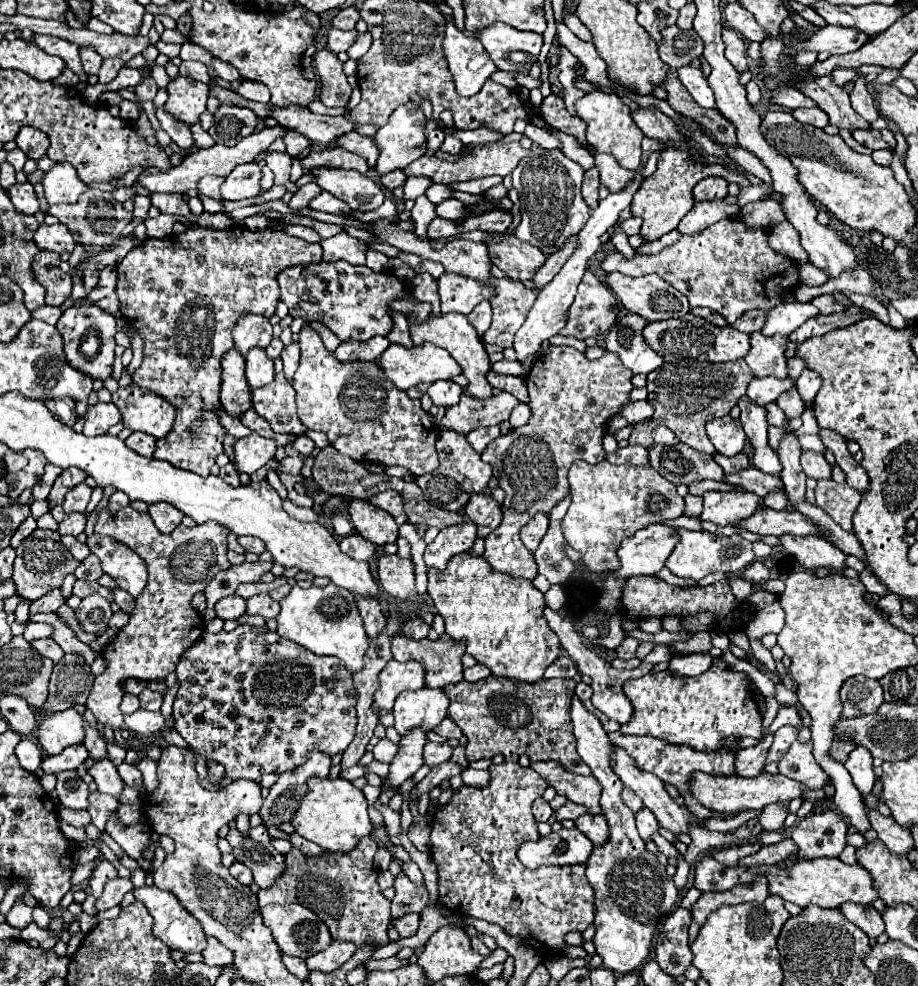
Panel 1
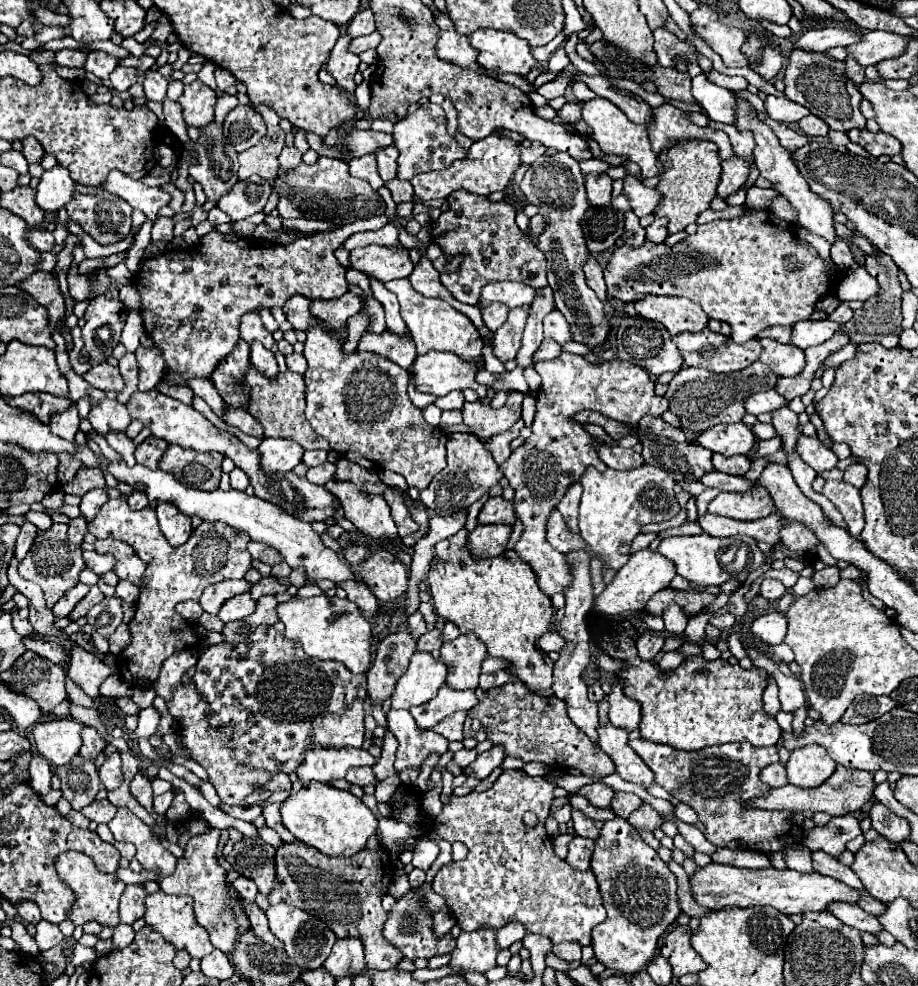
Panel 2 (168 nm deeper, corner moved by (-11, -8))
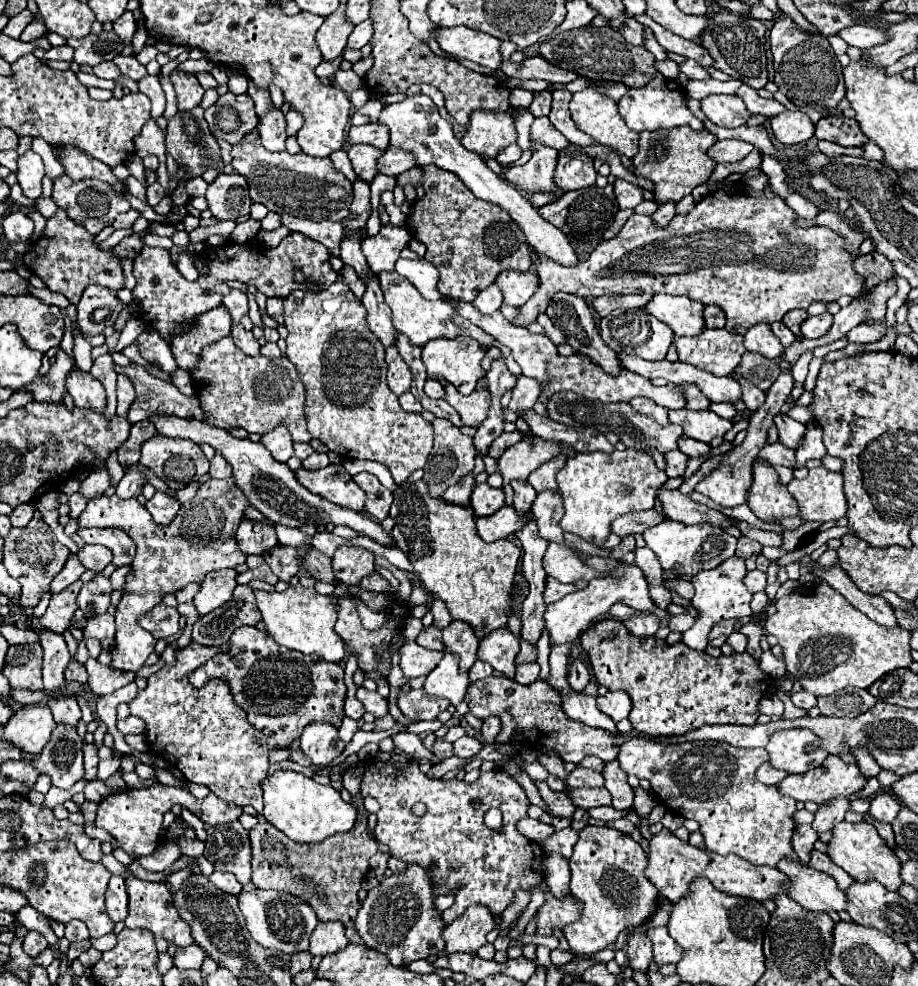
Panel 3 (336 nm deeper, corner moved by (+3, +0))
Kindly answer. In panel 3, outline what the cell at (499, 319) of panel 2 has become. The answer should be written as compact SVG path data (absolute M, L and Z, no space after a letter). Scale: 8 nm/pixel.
M492 284L488 288L484 288L476 298L474 298L474 308L480 312L480 314L492 314L496 312L500 306L502 306L502 292Z

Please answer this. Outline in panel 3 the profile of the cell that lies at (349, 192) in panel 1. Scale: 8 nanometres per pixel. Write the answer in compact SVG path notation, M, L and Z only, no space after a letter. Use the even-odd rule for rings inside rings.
M244 140L232 148L232 158L234 172L246 176L250 184L250 198L264 204L272 212L280 210L280 214L284 212L290 216L304 216L316 222L324 218L340 222L350 212L350 204L354 200L352 182L332 166L330 158L314 158L304 152L288 154L286 150L268 152L266 148L262 148L262 144L248 144ZM302 178L312 180L314 186L306 188L304 184L298 184Z

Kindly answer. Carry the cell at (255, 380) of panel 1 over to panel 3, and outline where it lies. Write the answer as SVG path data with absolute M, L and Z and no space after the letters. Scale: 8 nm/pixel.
M234 324L232 326L232 340L234 340L234 344L244 352L244 354L248 354L248 356L258 356L260 354L260 344L258 344L258 340L252 336L252 332L246 332L240 324Z

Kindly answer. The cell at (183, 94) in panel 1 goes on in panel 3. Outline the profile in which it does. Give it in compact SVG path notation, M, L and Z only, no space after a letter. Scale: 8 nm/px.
M174 70L170 74L170 80L174 84L176 102L178 102L178 108L180 110L190 110L190 108L194 108L194 106L200 104L202 94L204 94L204 88L198 84L198 80L196 80L194 74Z

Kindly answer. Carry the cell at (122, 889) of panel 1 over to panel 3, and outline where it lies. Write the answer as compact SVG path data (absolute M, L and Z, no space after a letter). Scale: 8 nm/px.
M112 876L106 890L106 910L112 922L120 922L128 914L128 894L122 876Z

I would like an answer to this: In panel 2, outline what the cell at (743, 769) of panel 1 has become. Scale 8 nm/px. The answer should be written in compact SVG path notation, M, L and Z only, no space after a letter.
M778 762L778 764L770 764L762 770L760 774L762 782L768 784L770 788L778 788L778 786L786 786L788 780L786 780L786 768Z

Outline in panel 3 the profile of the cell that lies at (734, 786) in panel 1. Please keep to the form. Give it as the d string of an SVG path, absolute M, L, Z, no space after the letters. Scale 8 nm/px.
M828 756L820 768L814 768L814 770L804 772L804 774L788 774L778 784L778 792L782 796L792 796L798 802L812 800L818 806L824 806L838 796L844 796L844 798L854 796L856 792L860 792L864 788L864 784L866 784L866 778L860 774L860 768L856 764L846 764L838 756Z

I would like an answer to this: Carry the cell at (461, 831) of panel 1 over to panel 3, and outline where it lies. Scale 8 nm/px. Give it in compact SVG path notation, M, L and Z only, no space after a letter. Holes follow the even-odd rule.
M376 758L366 762L360 796L374 796L380 802L380 810L376 814L378 822L374 828L376 840L386 844L392 856L426 868L434 882L436 896L454 894L454 904L442 912L444 924L450 924L474 904L482 904L498 916L514 902L516 890L532 892L536 886L544 886L546 896L540 912L536 912L536 934L550 936L554 928L562 930L582 918L582 902L578 898L572 894L556 898L550 892L542 870L544 852L540 844L528 840L516 830L516 822L520 818L528 818L530 802L524 788L500 768L480 774L474 784L466 784L456 778L440 782L422 774L416 760L412 760L406 770L400 770L394 766L394 760L382 762ZM414 802L426 804L424 816L416 816L412 812ZM492 806L500 808L504 814L504 832L494 832L484 824L484 812Z

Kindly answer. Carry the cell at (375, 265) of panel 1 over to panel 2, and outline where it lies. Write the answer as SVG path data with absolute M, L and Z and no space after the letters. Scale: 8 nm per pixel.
M408 278L402 280L392 280L386 282L386 288L390 292L394 292L398 296L400 308L402 308L402 318L408 326L408 332L412 336L412 340L416 342L418 354L426 354L430 350L442 350L442 352L454 352L464 360L478 360L482 356L482 338L476 330L476 326L460 312L456 312L450 304L446 304L444 300L436 300L436 298L426 298L420 292L416 292L410 284Z

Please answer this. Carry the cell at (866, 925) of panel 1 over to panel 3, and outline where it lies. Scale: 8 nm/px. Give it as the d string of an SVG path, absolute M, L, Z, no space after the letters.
M786 858L778 868L790 878L790 892L802 908L814 912L842 912L846 910L846 894L838 890L832 876L808 868L802 862Z

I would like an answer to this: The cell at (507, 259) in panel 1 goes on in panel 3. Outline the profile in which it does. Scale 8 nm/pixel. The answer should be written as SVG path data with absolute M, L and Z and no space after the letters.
M430 164L424 168L422 188L426 196L414 202L412 214L406 220L406 230L412 238L426 244L424 260L434 264L440 272L438 290L444 296L472 302L500 272L526 272L530 268L530 246L518 224L496 204L476 198L454 172Z

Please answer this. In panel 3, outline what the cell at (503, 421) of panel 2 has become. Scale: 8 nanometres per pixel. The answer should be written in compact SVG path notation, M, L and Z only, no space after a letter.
M448 384L444 400L460 414L464 426L478 428L488 416L492 396L488 390L474 390L470 396L464 396L452 384Z

